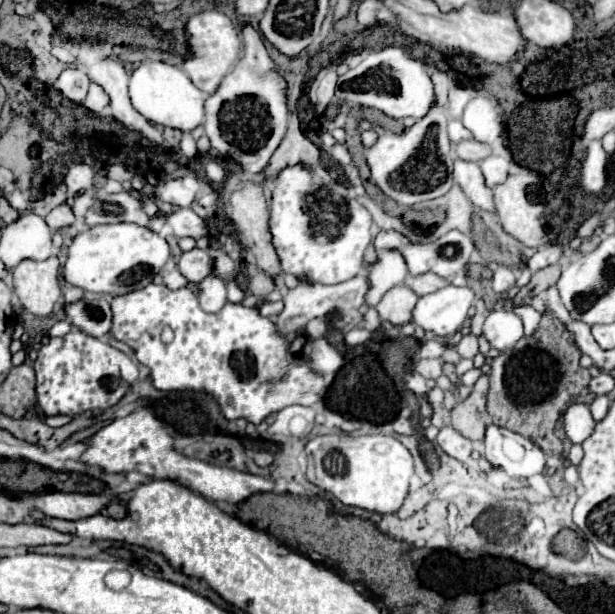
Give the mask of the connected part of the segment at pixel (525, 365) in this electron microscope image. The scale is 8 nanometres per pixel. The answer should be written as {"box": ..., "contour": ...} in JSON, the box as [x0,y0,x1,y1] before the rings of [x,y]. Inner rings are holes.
{"box":[486,315,592,455],"contour":[[[552,315],[542,317],[540,329],[532,337],[522,337],[512,349],[502,351],[490,363],[490,393],[486,409],[492,423],[534,441],[546,455],[562,455],[562,439],[554,435],[556,419],[548,417],[548,395],[578,397],[592,375],[580,367],[580,349],[568,329]],[[502,405],[518,405],[518,411],[502,411]]]}

